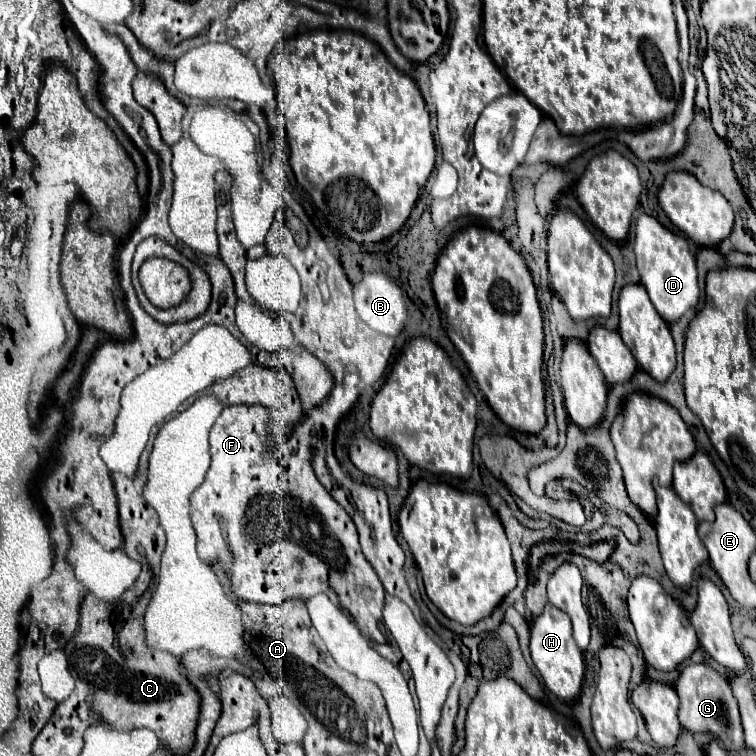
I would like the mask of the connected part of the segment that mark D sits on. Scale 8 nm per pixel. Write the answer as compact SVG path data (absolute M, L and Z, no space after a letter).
M640 214L640 218L636 220L634 254L636 254L636 262L640 270L640 282L648 290L650 300L656 306L658 314L668 324L680 320L692 306L698 304L700 288L698 288L696 264L684 236L670 232L654 216Z

